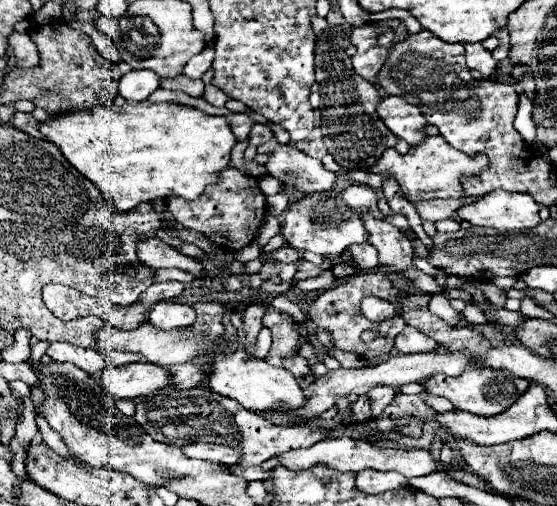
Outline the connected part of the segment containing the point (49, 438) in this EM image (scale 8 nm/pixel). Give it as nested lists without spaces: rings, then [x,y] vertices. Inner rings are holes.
[[[35,408],[35,413],[37,415],[36,422],[38,429],[42,434],[43,441],[49,446],[49,448],[51,448],[54,452],[57,452],[57,454],[63,456],[64,458],[71,458],[72,460],[80,463],[80,460],[70,453],[67,446],[61,440],[61,436],[59,436],[57,432],[49,427],[47,421],[45,420],[45,418],[43,418],[43,416],[40,416],[41,414],[37,412],[37,408]]]

